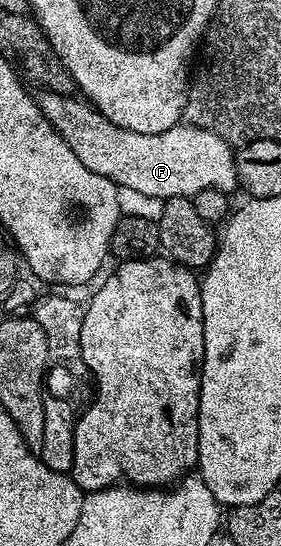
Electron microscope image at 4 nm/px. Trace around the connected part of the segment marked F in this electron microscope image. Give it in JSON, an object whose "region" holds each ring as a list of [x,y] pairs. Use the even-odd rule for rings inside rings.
{"region":[[[44,89],[38,93],[41,112],[53,124],[65,144],[73,148],[73,156],[77,156],[77,160],[81,160],[89,172],[105,176],[118,187],[138,188],[148,196],[164,200],[191,198],[205,188],[228,192],[236,189],[239,180],[239,169],[235,166],[236,151],[211,130],[180,124],[156,134],[129,132],[129,128],[113,124],[113,120],[74,93],[62,94]]]}

